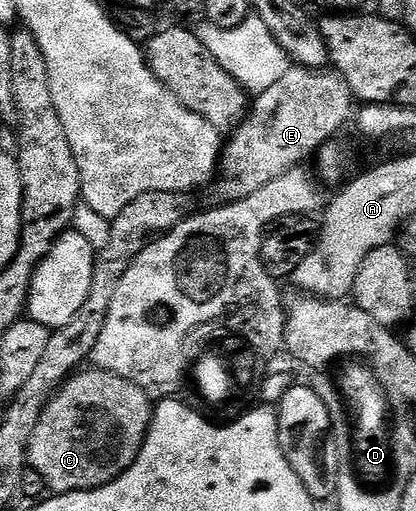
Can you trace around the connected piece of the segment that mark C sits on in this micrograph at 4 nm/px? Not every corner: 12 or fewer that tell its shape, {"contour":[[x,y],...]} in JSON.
{"contour":[[103,369],[68,377],[27,445],[55,495],[137,459],[152,398]]}

